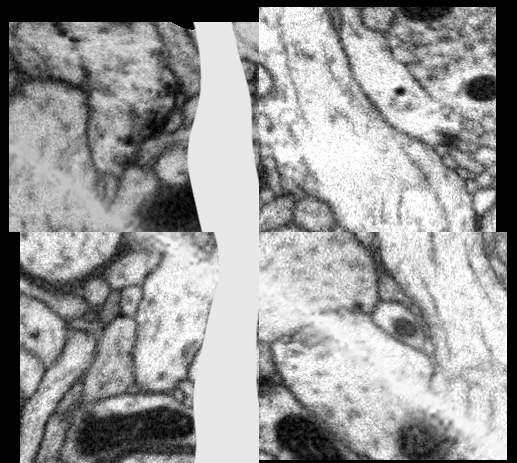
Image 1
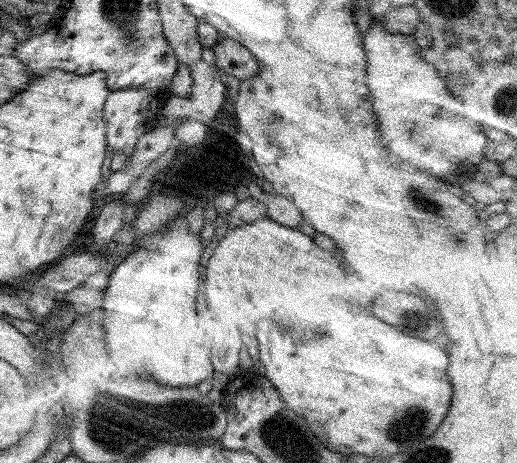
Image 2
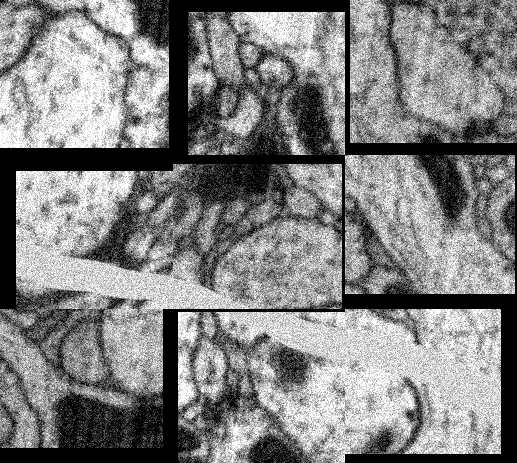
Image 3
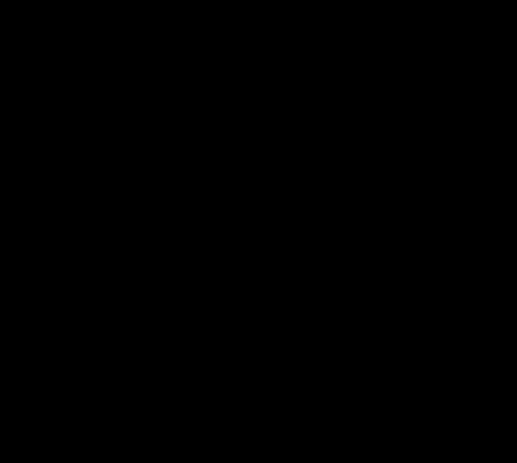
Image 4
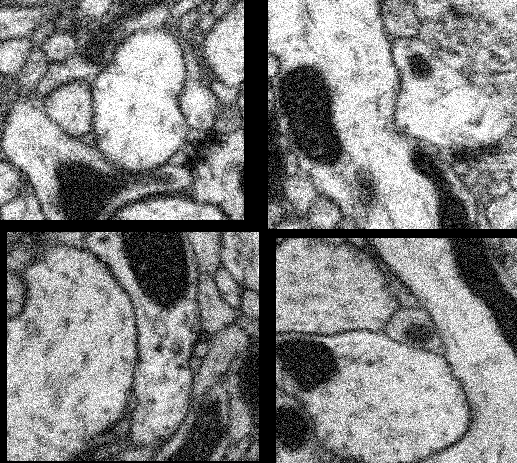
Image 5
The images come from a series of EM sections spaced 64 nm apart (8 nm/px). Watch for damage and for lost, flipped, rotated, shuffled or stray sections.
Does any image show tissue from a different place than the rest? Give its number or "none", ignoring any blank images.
none

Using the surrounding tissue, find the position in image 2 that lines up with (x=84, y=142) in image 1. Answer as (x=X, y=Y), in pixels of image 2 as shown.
(x=96, y=120)

